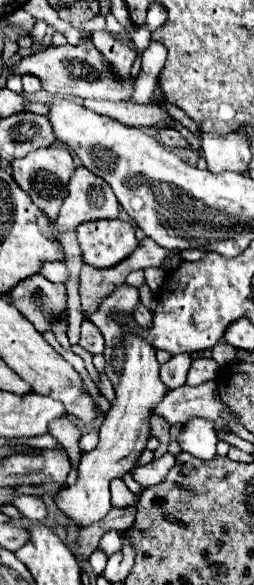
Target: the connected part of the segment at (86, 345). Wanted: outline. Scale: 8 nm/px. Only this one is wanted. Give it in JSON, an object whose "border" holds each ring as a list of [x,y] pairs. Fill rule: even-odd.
{"border":[[[90,320],[82,322],[82,332],[80,332],[80,342],[78,344],[84,350],[88,350],[90,354],[102,354],[104,352],[104,338],[102,338],[100,330]]]}

